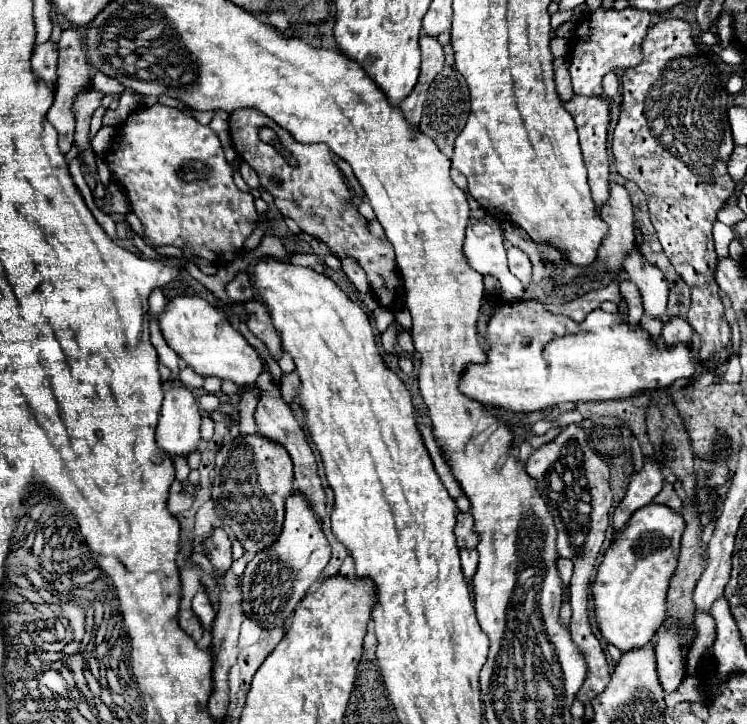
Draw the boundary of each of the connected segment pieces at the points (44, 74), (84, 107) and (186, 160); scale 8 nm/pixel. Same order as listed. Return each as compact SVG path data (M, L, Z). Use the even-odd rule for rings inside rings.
M48 40L48 42L34 48L32 70L50 88L54 88L54 82L56 82L56 64L58 64L58 46L52 40Z
M90 90L90 92L82 92L78 96L78 100L74 102L74 112L76 112L76 144L78 144L78 150L84 152L84 160L90 166L94 176L96 176L96 164L94 164L94 152L90 148L90 142L88 142L88 132L90 132L92 112L100 106L104 96L106 96L104 92Z
M154 104L134 110L124 120L124 134L120 132L116 136L106 160L112 178L120 180L128 190L132 212L142 220L146 236L156 246L190 246L198 258L222 266L238 256L246 238L254 230L254 222L258 220L254 197L234 184L232 168L224 156L216 132L176 108Z

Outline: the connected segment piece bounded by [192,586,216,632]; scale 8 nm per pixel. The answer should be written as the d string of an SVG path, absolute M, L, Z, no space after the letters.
M200 586L198 594L194 596L192 610L194 610L194 614L198 614L198 618L202 618L202 626L206 626L206 632L210 632L212 622L216 618L216 610L214 610L208 594L206 594L206 586Z

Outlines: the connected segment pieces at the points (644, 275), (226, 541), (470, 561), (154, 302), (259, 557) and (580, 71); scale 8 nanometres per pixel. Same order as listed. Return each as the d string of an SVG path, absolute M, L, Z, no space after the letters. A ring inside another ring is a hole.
M632 248L624 262L630 280L640 288L644 312L662 318L668 304L668 280L656 264L648 262L638 248Z
M216 528L212 538L208 538L204 542L204 546L208 550L208 558L210 558L216 572L224 572L226 568L232 566L232 562L234 562L234 558L232 558L232 542L230 542L230 538L228 538L228 534L224 530Z
M466 548L466 550L460 550L460 558L462 558L464 576L466 576L466 580L470 582L472 576L474 576L474 572L476 572L476 568L478 568L478 552Z
M154 288L152 294L150 294L150 310L148 310L148 312L150 312L154 318L158 318L164 306L166 306L166 298L164 298L162 290L160 290L160 288Z
M296 490L288 500L286 500L286 520L284 520L284 528L282 534L278 536L278 540L260 550L248 564L246 572L242 574L242 592L244 592L244 600L242 606L248 614L248 618L260 620L260 624L264 628L274 628L274 626L284 626L284 620L296 610L298 602L308 594L310 586L322 576L322 570L326 568L326 564L330 562L332 556L332 548L322 532L322 522L320 518L316 518L316 514L312 512L312 504Z
M598 8L582 18L576 20L576 30L570 40L570 76L572 76L572 86L574 94L582 96L598 96L604 94L602 90L602 78L608 72L614 70L626 70L630 66L638 66L642 62L642 40L646 36L646 30L650 26L650 12L638 10L638 8L624 8L624 10L614 10L614 8Z

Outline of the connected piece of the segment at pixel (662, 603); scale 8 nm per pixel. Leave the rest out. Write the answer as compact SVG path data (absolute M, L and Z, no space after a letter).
M664 504L642 506L632 514L598 566L592 586L596 622L602 636L622 652L646 646L666 620L666 592L678 566L684 526L684 518Z

